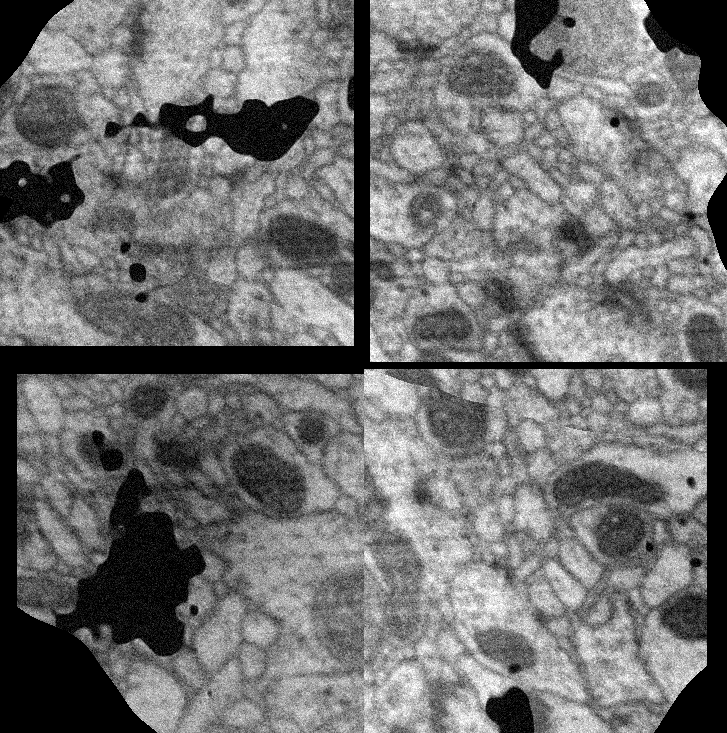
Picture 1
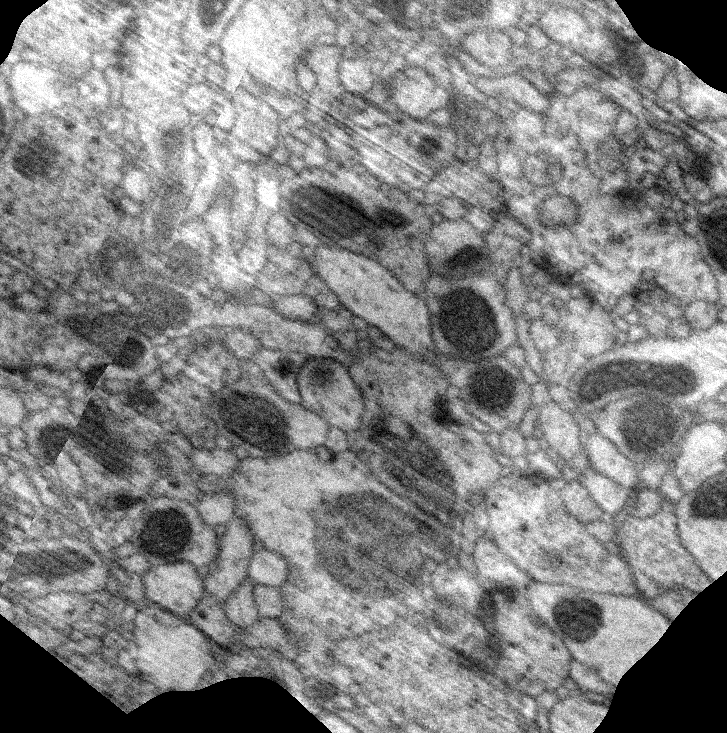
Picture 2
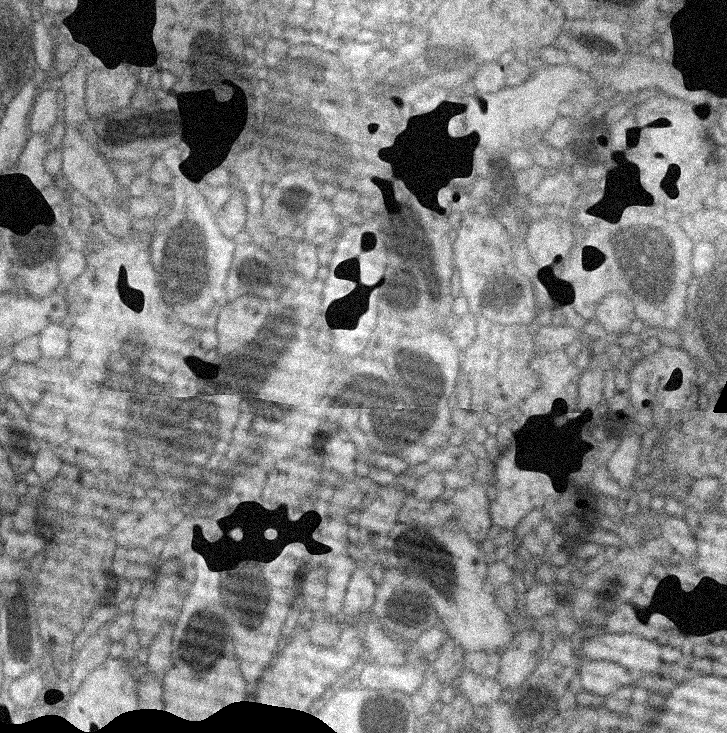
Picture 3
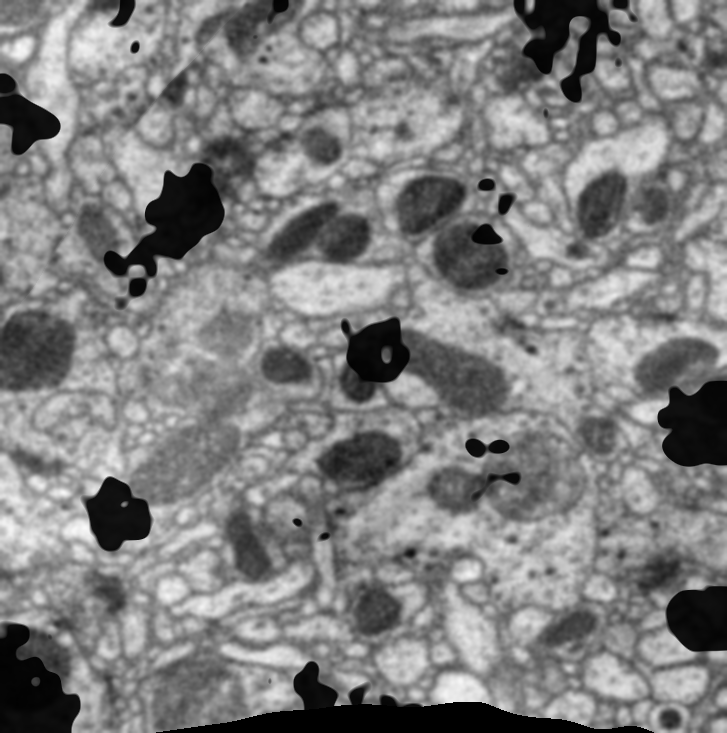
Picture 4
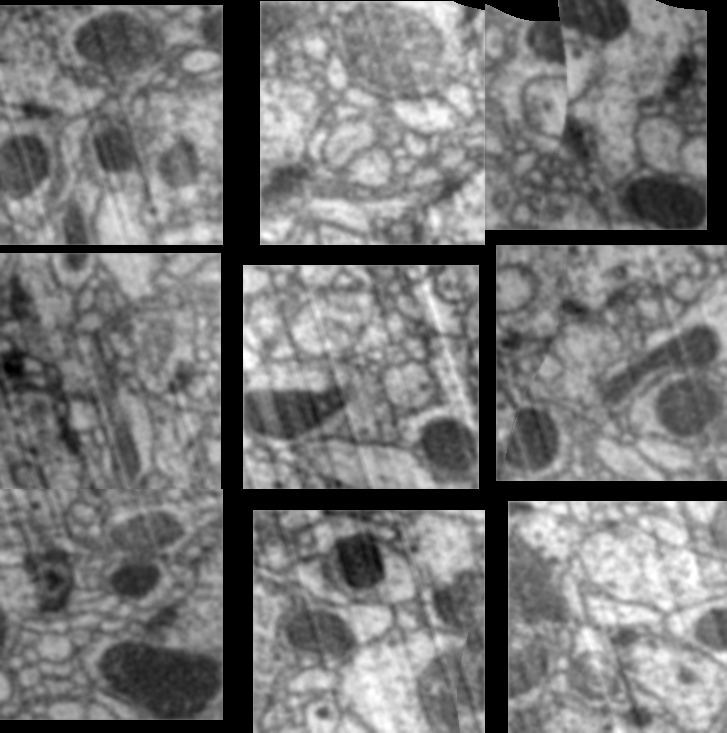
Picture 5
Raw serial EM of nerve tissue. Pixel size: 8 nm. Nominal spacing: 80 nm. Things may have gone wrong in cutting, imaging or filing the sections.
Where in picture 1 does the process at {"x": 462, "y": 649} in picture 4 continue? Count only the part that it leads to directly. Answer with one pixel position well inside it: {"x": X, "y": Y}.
{"x": 219, "y": 637}

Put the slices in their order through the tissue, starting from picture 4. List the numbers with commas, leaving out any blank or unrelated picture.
4, 3, 1, 2, 5

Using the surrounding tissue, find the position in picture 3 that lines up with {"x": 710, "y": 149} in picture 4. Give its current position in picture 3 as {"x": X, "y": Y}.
{"x": 452, "y": 671}

